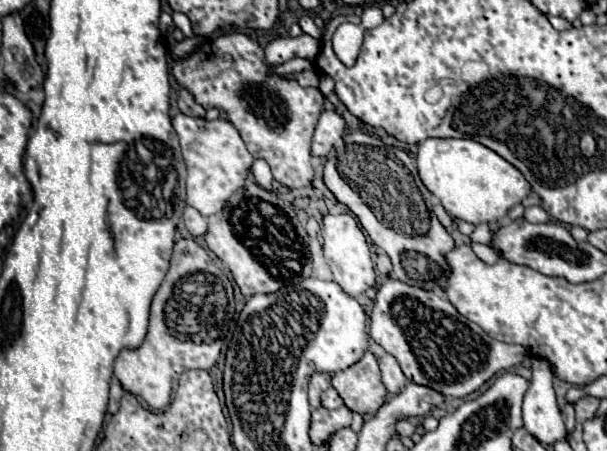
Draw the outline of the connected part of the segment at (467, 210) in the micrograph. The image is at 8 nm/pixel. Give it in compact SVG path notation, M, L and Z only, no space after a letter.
M428 138L419 143L417 169L423 185L441 201L451 217L469 223L495 223L531 193L527 179L485 145L463 138Z

